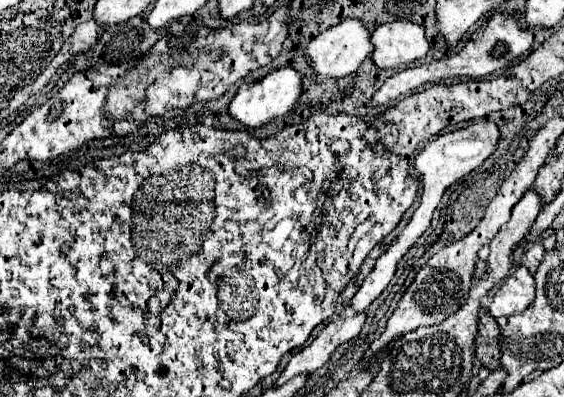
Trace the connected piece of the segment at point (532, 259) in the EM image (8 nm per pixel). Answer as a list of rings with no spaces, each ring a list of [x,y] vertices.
[[[534,244],[534,246],[530,246],[530,248],[526,250],[526,254],[524,254],[524,258],[522,258],[522,264],[524,264],[532,274],[536,274],[540,262],[544,260],[544,254],[546,254],[544,246],[542,246],[542,244]]]

